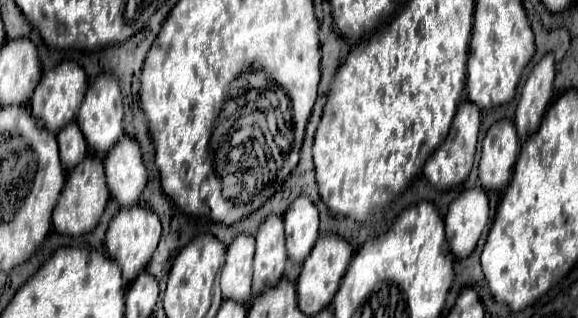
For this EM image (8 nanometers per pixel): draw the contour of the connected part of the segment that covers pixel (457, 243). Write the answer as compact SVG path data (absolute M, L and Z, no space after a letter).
M481 187L467 189L449 205L445 215L445 233L457 259L467 257L475 249L487 219L487 193Z

